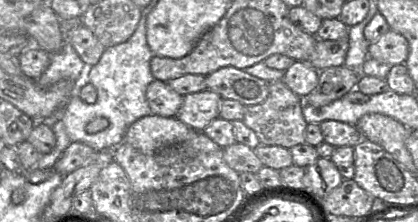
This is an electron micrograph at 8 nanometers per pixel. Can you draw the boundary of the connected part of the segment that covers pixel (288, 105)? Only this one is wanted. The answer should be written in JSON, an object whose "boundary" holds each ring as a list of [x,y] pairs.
{"boundary":[[[283,80],[269,82],[269,94],[264,102],[258,105],[246,106],[242,122],[257,135],[261,145],[282,146],[290,149],[305,143],[303,98],[292,92]]]}

